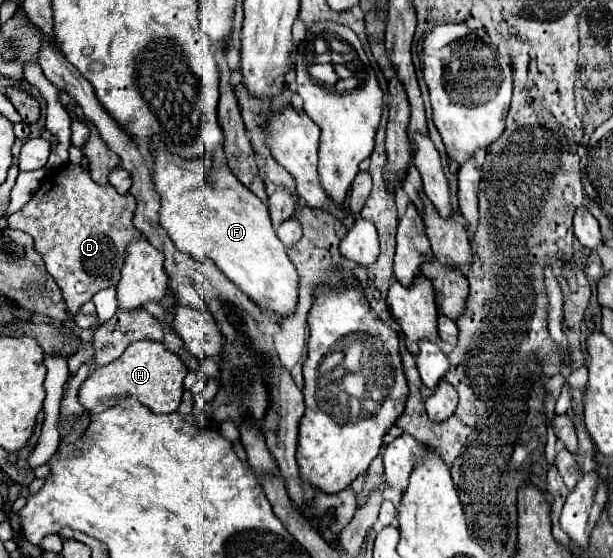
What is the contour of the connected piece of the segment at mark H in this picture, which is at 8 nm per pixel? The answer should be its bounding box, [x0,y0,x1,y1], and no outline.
[79,341,189,413]

